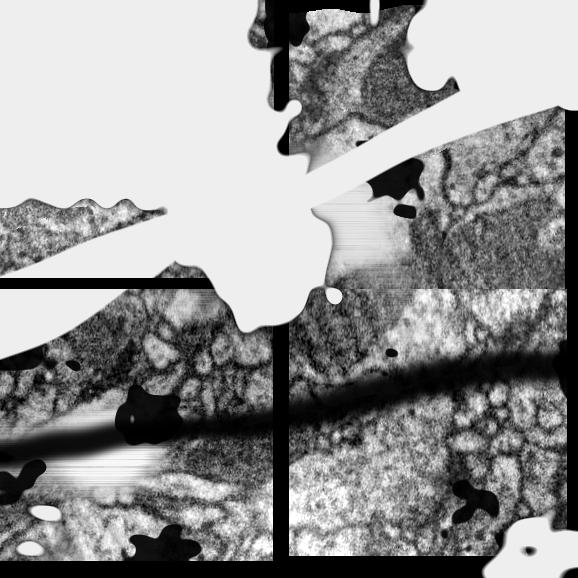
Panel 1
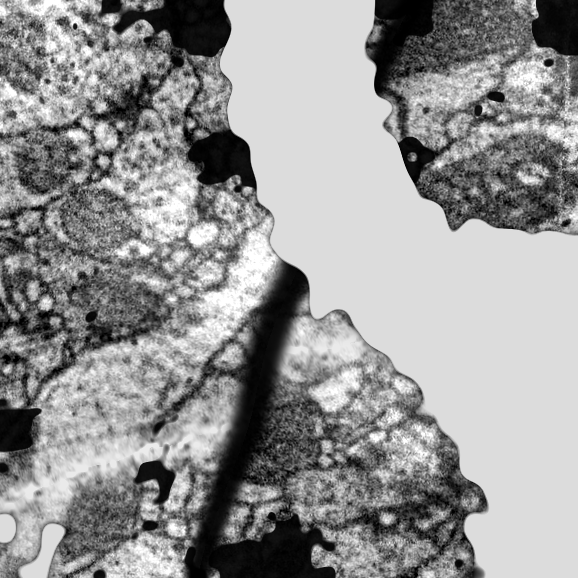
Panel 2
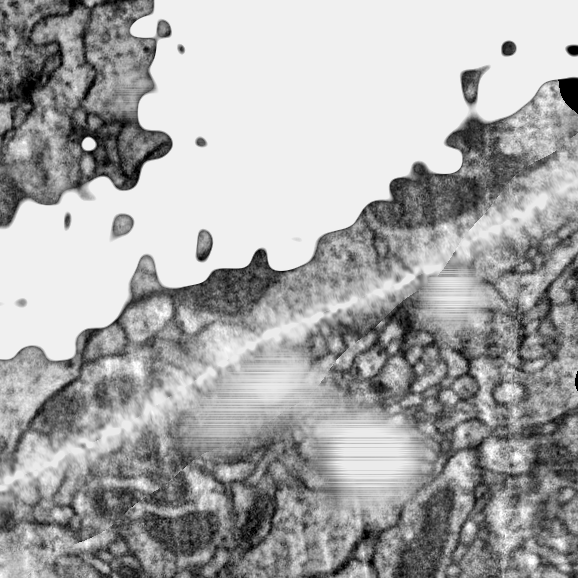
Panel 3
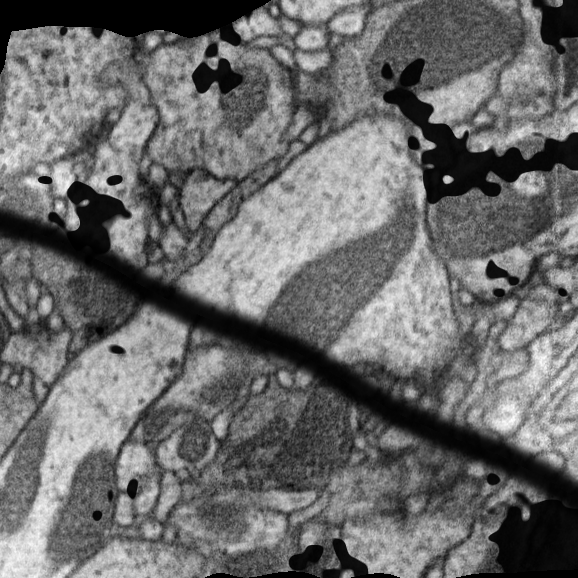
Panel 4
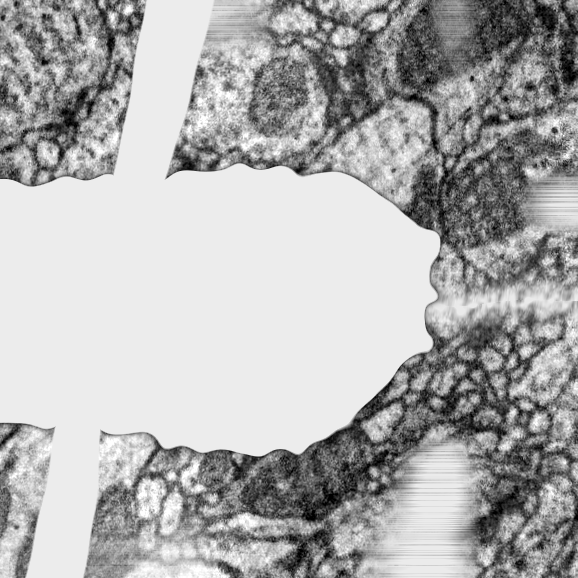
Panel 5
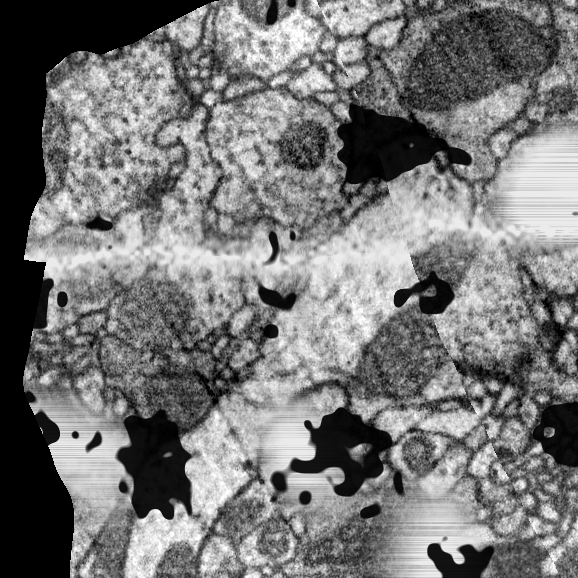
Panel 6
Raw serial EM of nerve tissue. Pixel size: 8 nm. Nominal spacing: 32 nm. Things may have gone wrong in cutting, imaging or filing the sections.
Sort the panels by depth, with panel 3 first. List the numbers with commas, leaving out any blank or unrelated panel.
3, 6, 4, 2, 5, 1

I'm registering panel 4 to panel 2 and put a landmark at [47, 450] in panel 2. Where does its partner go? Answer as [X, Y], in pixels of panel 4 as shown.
[52, 451]

